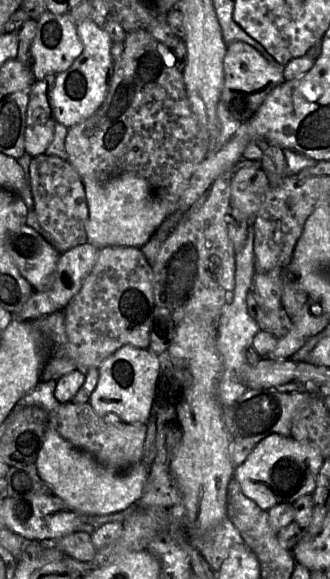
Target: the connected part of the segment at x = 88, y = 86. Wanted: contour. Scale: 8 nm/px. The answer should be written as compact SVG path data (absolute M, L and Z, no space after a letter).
M91 18L77 24L78 35L83 43L82 53L72 65L55 77L51 93L51 108L55 121L67 128L90 117L103 103L111 84L114 61L111 56L113 41L108 33Z

